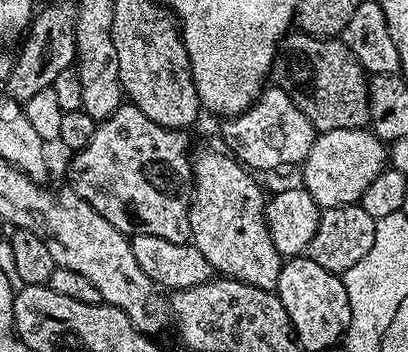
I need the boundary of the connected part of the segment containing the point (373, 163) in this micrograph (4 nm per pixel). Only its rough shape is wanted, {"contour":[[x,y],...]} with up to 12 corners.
{"contour":[[369,129],[316,136],[305,187],[321,207],[358,204],[386,168]]}

